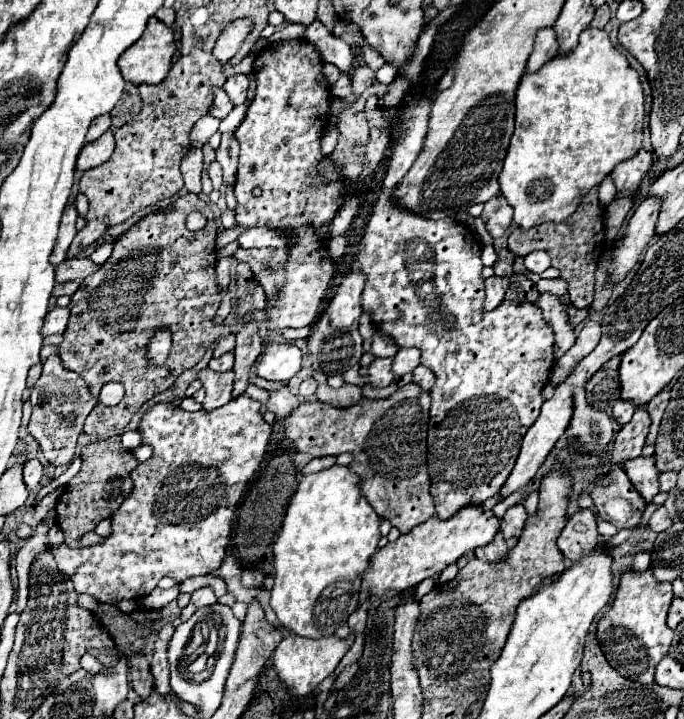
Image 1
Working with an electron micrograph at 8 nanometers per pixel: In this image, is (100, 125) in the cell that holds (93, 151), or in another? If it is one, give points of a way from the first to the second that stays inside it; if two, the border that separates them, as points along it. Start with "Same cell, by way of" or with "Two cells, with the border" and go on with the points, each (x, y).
Two cells, with the border (85, 143), (97, 140), (98, 138), (100, 138), (100, 136), (102, 136), (102, 134), (105, 134), (109, 129), (111, 129)

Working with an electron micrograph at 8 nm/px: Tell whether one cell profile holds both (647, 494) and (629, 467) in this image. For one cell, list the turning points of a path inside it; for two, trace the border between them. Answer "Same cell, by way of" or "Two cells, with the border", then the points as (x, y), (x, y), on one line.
Same cell, by way of (645, 479)

